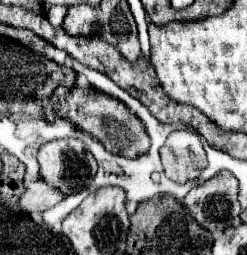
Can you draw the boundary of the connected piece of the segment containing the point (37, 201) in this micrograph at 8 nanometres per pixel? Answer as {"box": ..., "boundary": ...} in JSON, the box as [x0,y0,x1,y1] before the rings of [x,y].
{"box":[19,180,65,214],"boundary":[[[37,180],[25,188],[23,196],[19,198],[19,208],[27,214],[43,212],[43,210],[55,206],[57,202],[61,202],[63,198],[65,198],[63,194],[57,194],[57,190],[53,190],[51,186],[45,186],[45,182]]]}

